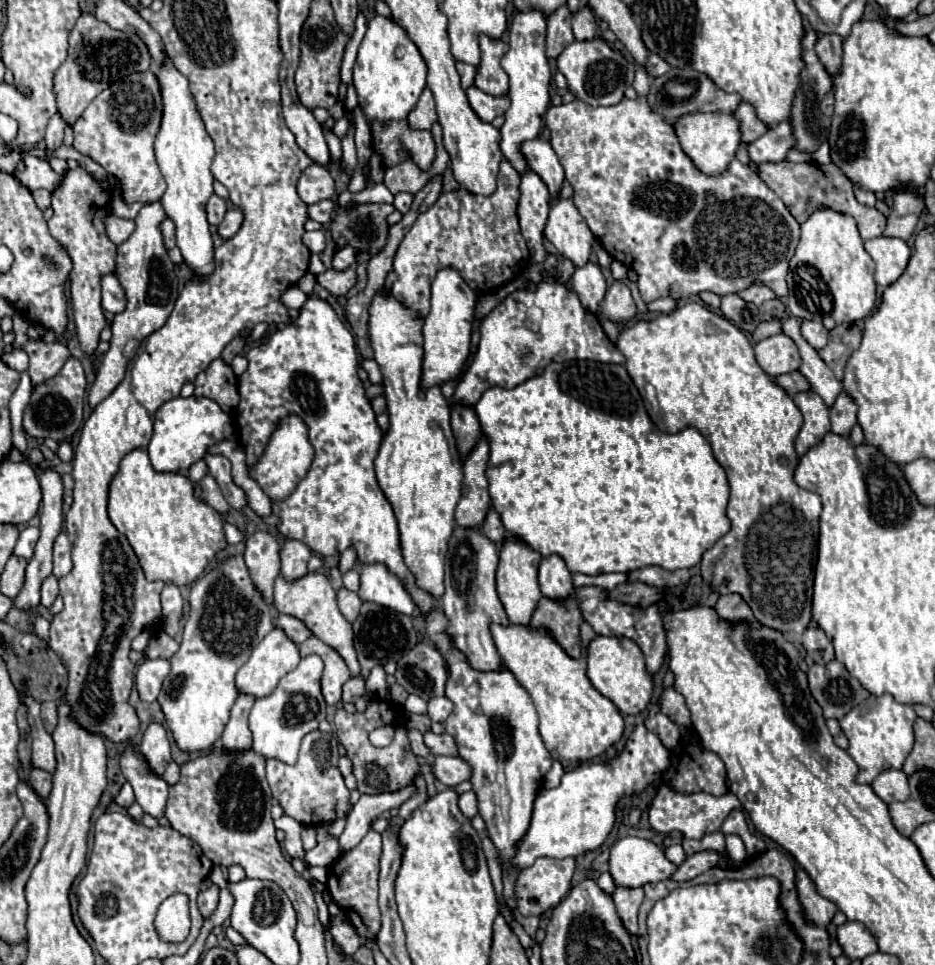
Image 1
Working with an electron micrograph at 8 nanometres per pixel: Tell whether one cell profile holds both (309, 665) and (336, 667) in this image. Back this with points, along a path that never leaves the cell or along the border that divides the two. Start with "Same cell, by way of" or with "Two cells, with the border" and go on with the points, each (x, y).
Two cells, with the border (301, 657), (309, 656), (310, 654), (315, 654), (322, 658), (323, 674), (321, 681), (321, 689), (323, 699), (325, 699), (326, 704), (329, 707)

